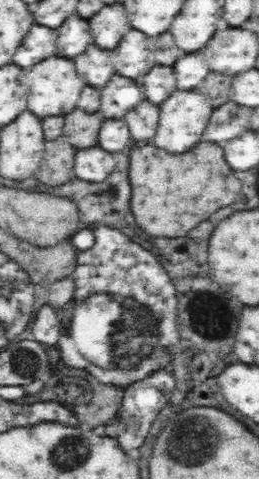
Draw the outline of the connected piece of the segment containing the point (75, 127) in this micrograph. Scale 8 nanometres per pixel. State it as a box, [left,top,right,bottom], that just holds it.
[63,109,101,150]

